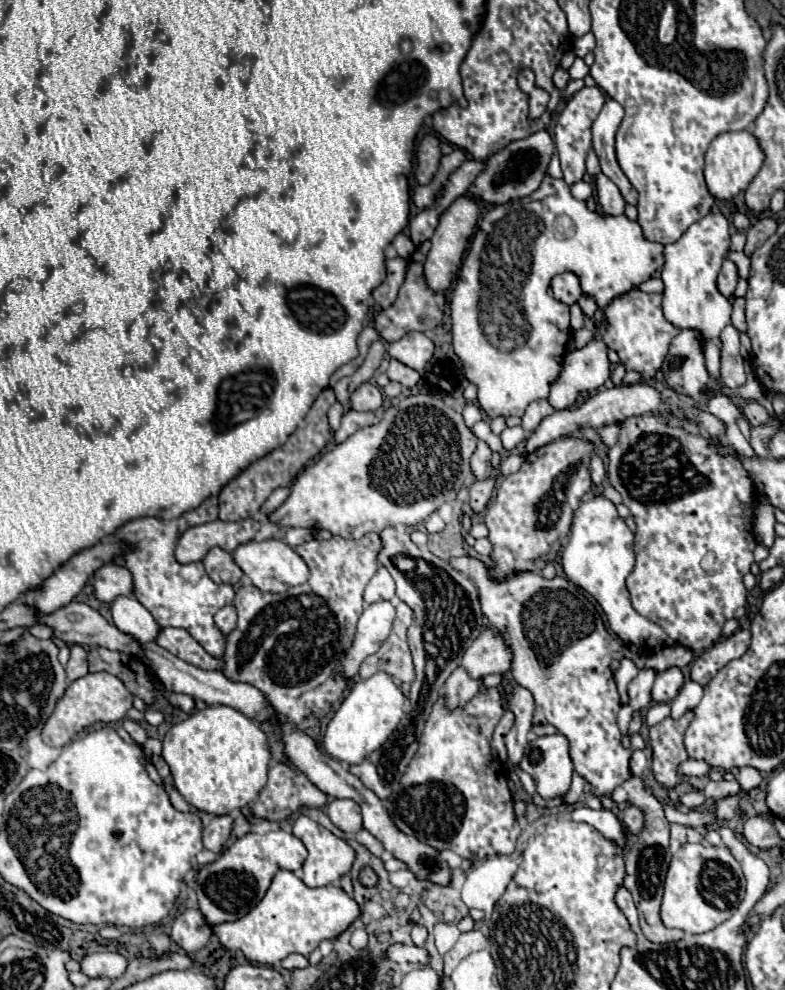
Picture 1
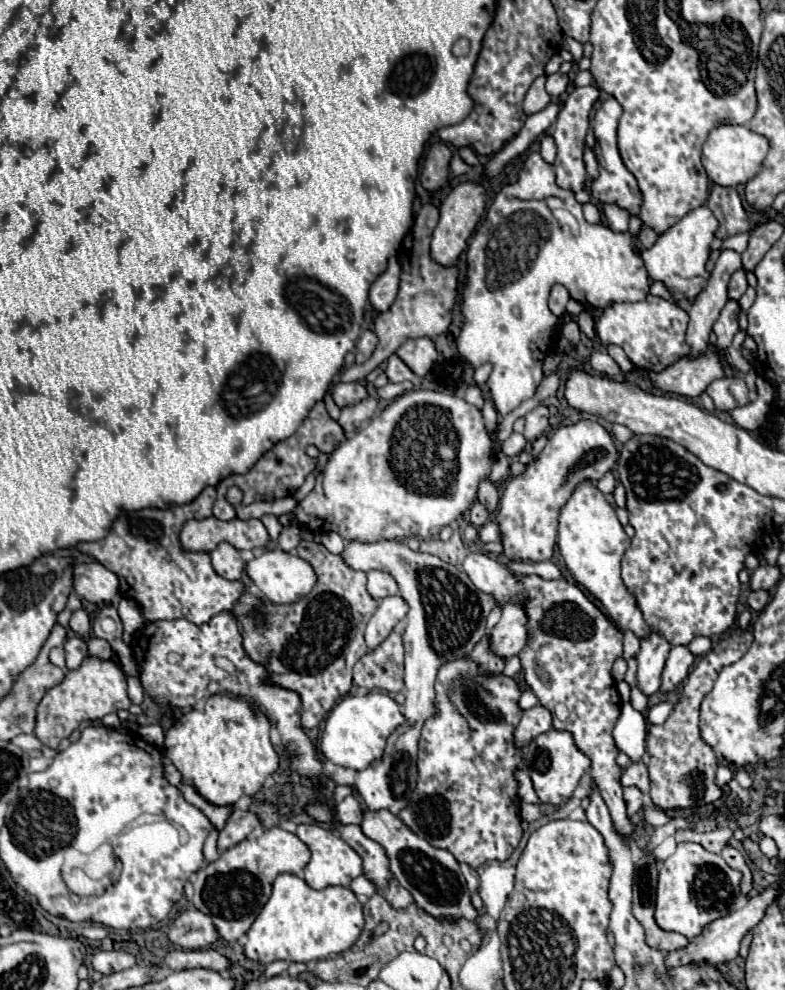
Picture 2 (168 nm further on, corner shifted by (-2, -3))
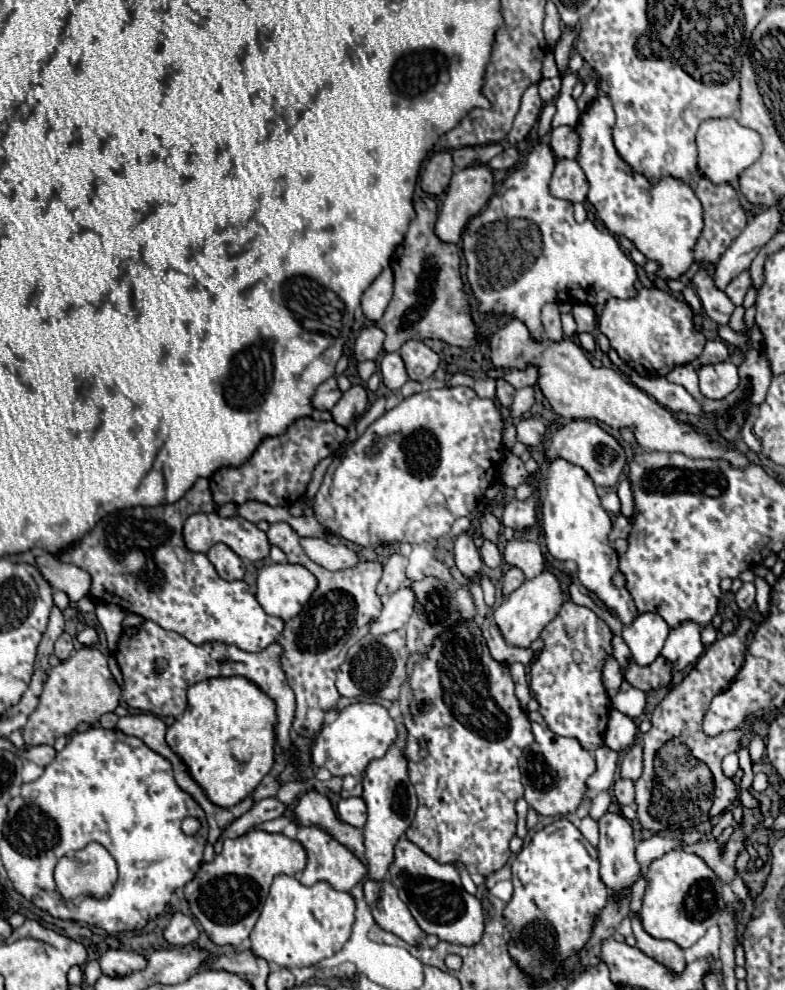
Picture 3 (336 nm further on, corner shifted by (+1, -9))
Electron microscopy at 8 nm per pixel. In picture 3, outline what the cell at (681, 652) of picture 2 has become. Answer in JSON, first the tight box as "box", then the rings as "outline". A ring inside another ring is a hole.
{"box":[663,623,703,669],"outline":[[[679,623],[679,627],[671,629],[665,641],[663,657],[667,657],[675,669],[685,669],[689,663],[699,659],[703,649],[701,627],[697,623]]]}

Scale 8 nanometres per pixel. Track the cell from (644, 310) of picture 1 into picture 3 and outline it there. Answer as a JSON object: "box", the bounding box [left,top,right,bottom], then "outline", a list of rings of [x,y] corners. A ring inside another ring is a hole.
{"box":[599,287,707,377],"outline":[[[643,287],[631,299],[609,299],[599,317],[599,331],[607,335],[619,357],[643,377],[665,377],[673,367],[695,361],[707,343],[693,323],[691,307],[657,287]]]}

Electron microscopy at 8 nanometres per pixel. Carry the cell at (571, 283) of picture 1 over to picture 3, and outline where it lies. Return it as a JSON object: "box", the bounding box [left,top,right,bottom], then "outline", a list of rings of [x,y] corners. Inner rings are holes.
{"box":[541,303,563,341],"outline":[[[547,303],[541,309],[541,323],[545,327],[545,335],[553,341],[563,339],[563,329],[561,329],[561,319],[559,319],[559,309],[555,303]]]}

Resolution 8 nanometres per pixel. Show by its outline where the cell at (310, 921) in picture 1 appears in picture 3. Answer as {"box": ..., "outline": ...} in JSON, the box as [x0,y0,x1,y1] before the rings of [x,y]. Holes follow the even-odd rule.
{"box":[251,875,355,969],"outline":[[[277,875],[261,915],[251,931],[251,949],[265,961],[287,969],[309,967],[325,957],[335,955],[347,943],[353,921],[355,899],[351,893],[335,891],[329,883],[305,887],[291,875]]]}

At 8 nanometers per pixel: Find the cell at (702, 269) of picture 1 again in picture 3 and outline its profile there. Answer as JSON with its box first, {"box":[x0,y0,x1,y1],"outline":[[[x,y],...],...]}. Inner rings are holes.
{"box":[575,95,703,279],"outline":[[[597,95],[587,109],[581,113],[579,123],[575,125],[575,131],[579,135],[579,153],[577,153],[577,163],[583,167],[587,179],[589,179],[589,203],[597,209],[597,215],[605,223],[605,227],[617,235],[617,237],[627,237],[633,241],[633,245],[651,261],[659,261],[661,269],[657,273],[659,279],[677,279],[681,273],[685,273],[691,263],[693,263],[693,245],[697,237],[703,231],[703,207],[693,193],[691,185],[685,183],[683,179],[675,177],[663,177],[659,181],[649,181],[645,175],[633,171],[617,153],[613,139],[611,139],[611,129],[613,129],[615,113],[611,107],[611,99],[607,95]]]}

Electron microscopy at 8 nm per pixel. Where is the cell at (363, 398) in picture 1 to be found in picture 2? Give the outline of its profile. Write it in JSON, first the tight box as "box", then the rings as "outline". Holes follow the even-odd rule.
{"box":[332,383,370,407],"outline":[[[338,383],[334,387],[332,397],[338,407],[346,407],[346,405],[356,405],[358,401],[364,401],[366,397],[370,397],[370,393],[362,383]]]}

